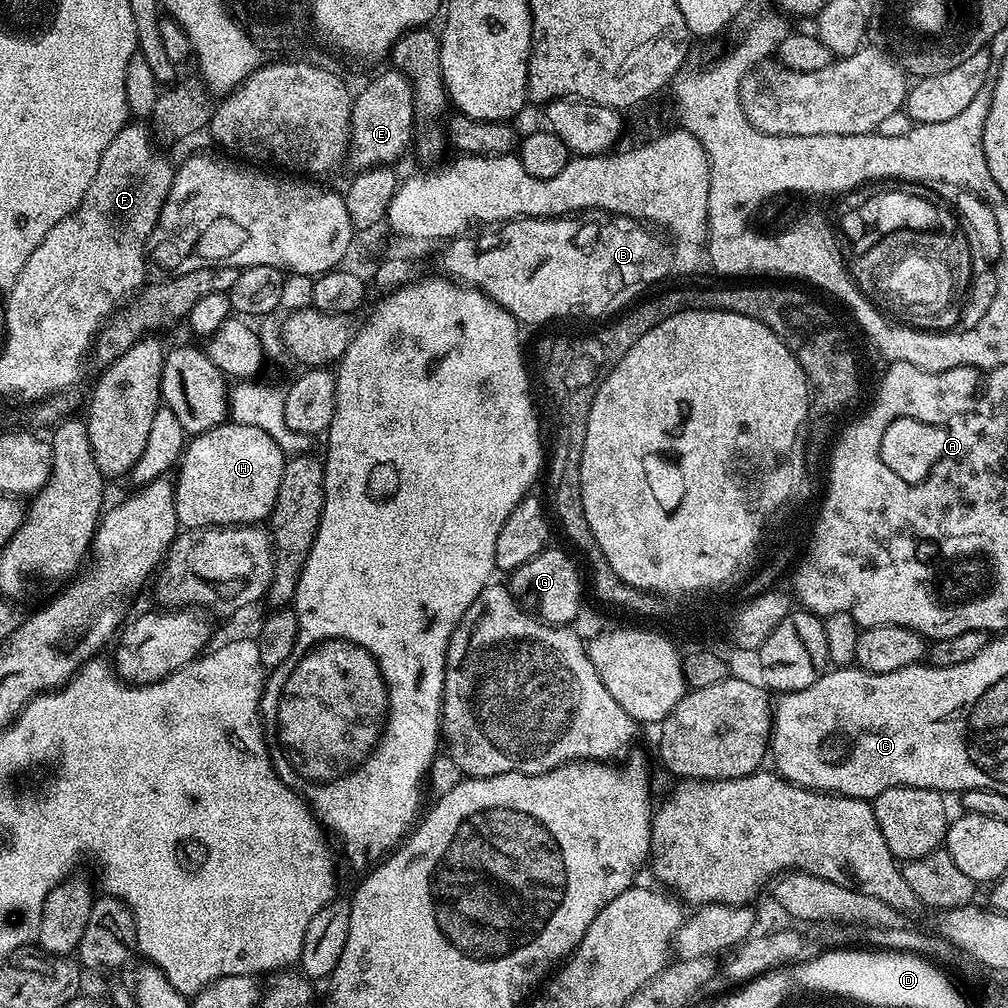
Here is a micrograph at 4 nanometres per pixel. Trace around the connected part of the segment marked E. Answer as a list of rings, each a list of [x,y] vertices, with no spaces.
[[[396,69],[386,70],[353,99],[348,164],[355,171],[397,163],[412,138],[412,126],[416,123],[412,83]]]

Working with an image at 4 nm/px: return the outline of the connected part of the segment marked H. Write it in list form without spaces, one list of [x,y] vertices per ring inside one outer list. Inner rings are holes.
[[[225,422],[210,430],[200,432],[187,441],[179,459],[178,471],[174,476],[176,485],[176,518],[184,528],[207,528],[209,526],[231,526],[234,524],[259,525],[272,515],[278,486],[282,486],[282,470],[286,453],[258,426],[242,426]]]

